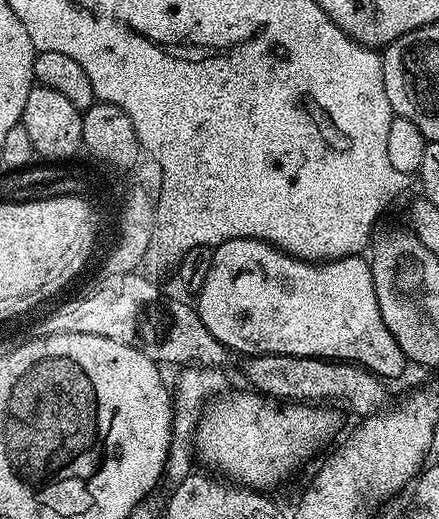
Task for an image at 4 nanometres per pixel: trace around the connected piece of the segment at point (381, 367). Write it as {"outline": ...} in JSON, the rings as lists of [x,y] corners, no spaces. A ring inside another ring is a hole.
{"outline":[[[237,236],[224,244],[215,245],[212,265],[206,274],[206,282],[198,293],[198,311],[209,328],[218,330],[221,344],[239,354],[286,354],[287,356],[314,356],[321,360],[351,362],[368,369],[376,376],[391,382],[410,368],[402,346],[386,330],[382,322],[382,310],[378,310],[378,294],[374,294],[372,265],[363,255],[345,254],[339,258],[315,263],[297,258],[247,236]]]}

